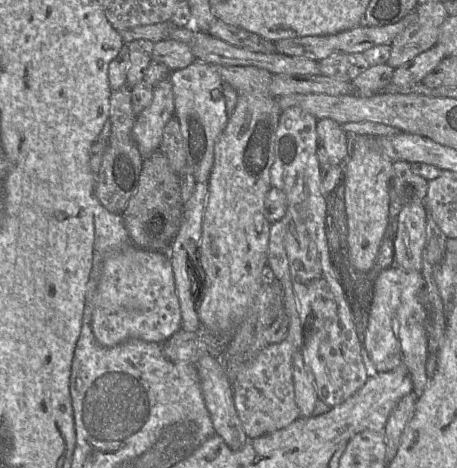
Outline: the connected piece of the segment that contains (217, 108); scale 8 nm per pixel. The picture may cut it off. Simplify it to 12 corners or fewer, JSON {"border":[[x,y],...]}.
{"border":[[195,60],[171,71],[174,115],[196,182],[208,183],[229,118],[223,79]]}

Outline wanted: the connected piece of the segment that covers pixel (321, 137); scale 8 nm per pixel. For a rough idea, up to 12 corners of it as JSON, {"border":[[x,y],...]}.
{"border":[[319,119],[320,167],[343,165],[350,139],[336,121]]}

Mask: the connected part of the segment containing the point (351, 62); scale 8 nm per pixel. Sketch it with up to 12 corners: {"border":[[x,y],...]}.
{"border":[[363,53],[319,61],[320,74],[352,82],[369,68]]}

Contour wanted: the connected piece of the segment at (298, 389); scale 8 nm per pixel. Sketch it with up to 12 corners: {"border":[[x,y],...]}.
{"border":[[301,350],[293,356],[295,401],[301,418],[310,417],[318,396]]}

